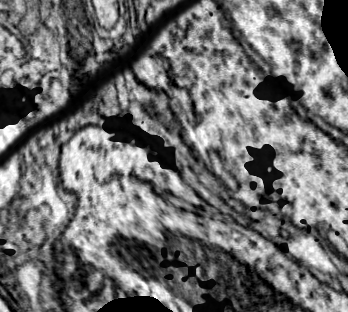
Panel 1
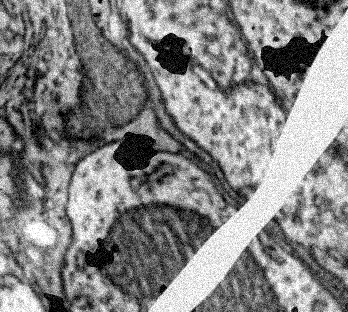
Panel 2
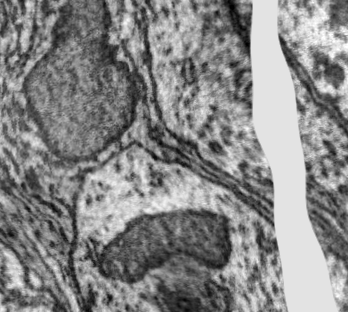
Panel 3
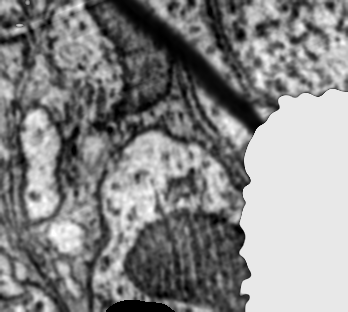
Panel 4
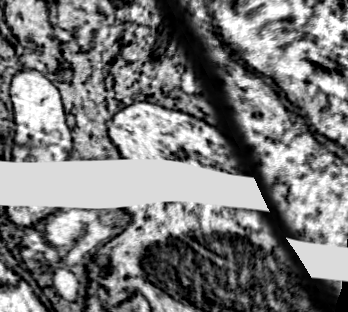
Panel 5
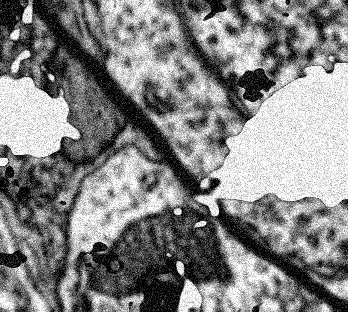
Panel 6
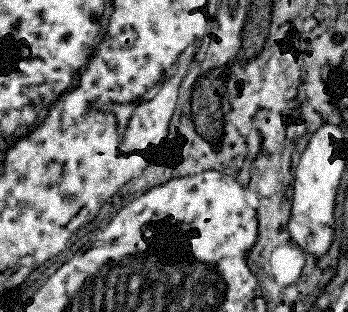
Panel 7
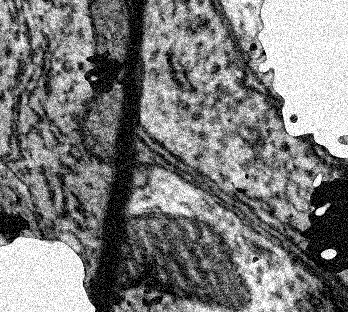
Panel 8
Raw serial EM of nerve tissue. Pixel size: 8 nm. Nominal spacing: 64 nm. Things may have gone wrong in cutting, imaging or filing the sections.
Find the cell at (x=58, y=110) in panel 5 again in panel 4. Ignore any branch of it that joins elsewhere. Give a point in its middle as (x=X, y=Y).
(x=42, y=199)

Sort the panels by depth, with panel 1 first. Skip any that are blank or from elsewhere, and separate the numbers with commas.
1, 5, 7, 4, 2, 8, 6, 3

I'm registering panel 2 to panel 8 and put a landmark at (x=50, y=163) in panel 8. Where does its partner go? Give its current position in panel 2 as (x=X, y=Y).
(x=17, y=151)

